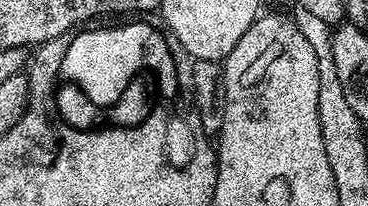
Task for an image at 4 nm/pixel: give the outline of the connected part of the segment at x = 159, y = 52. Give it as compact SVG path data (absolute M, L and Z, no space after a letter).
M129 21L118 22L121 23L118 27L97 27L94 31L78 30L69 39L67 53L63 53L61 79L78 86L102 109L108 109L119 101L127 83L142 74L146 70L144 67L150 67L157 74L161 91L165 95L175 94L181 83L177 76L177 63L173 60L174 48L170 40L164 34L161 36L149 23L125 22Z

